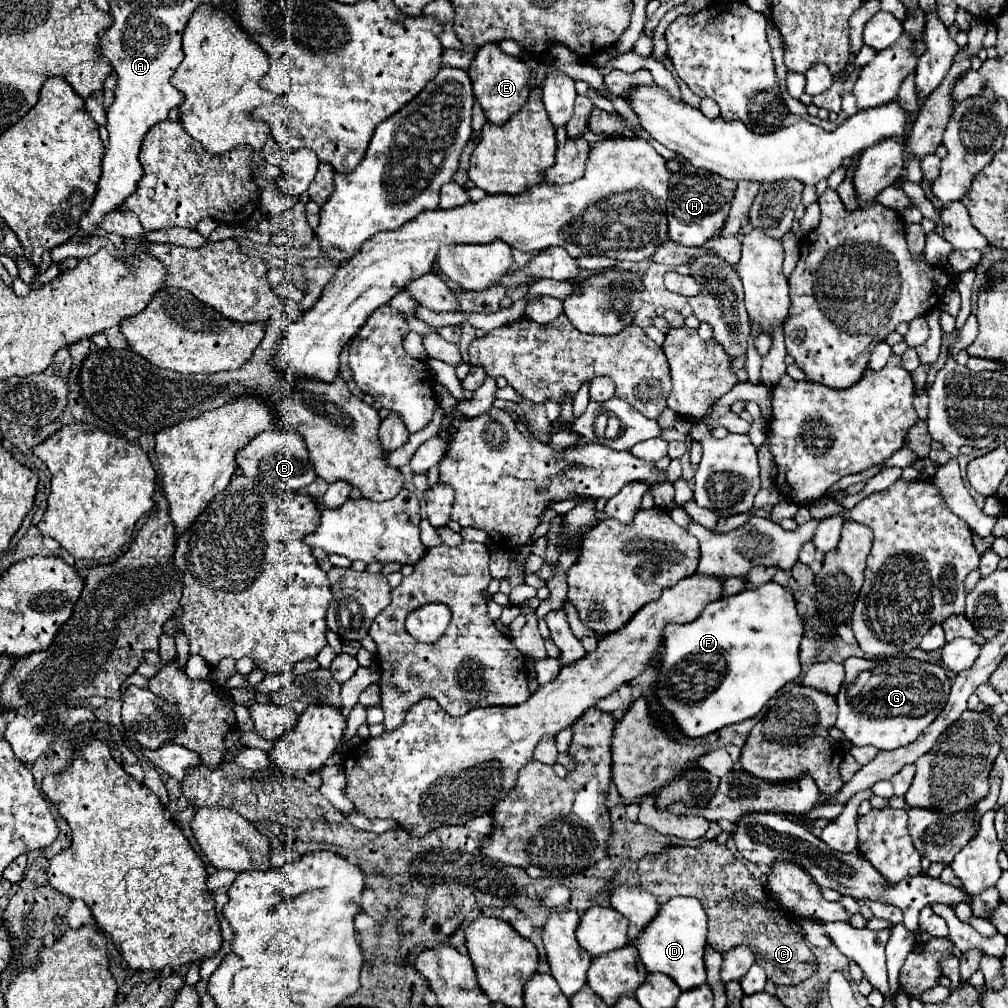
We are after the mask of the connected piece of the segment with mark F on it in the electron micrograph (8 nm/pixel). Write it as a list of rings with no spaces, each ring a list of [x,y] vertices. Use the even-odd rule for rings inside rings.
[[[776,581],[756,589],[744,589],[738,595],[712,601],[698,619],[686,625],[668,625],[664,629],[664,649],[660,655],[662,669],[658,675],[658,701],[666,707],[678,727],[688,737],[702,737],[720,727],[742,723],[754,717],[770,697],[788,681],[800,675],[800,641],[804,637],[804,619],[796,611],[792,591]]]

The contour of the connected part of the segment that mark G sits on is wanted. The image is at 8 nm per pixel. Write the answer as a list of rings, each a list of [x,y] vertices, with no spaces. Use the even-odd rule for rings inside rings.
[[[848,657],[844,661],[844,667],[846,667],[844,687],[836,695],[838,703],[836,727],[854,745],[874,745],[878,749],[898,749],[902,745],[908,745],[940,715],[940,709],[944,709],[944,701],[948,701],[950,679],[944,667],[934,663],[908,657],[888,659]],[[862,671],[872,671],[874,677],[870,677],[870,681],[866,681],[856,695],[852,695],[850,687],[856,683]]]

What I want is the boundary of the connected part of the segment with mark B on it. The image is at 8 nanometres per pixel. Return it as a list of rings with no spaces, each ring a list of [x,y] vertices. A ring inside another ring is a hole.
[[[270,429],[252,437],[252,441],[248,441],[248,445],[240,453],[236,453],[236,465],[244,477],[254,477],[258,481],[264,481],[264,485],[282,491],[302,489],[316,479],[304,441],[300,441],[298,433],[286,429]]]

